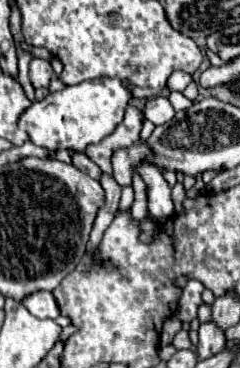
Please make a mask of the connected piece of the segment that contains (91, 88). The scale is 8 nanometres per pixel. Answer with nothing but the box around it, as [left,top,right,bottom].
[18,77,132,151]

